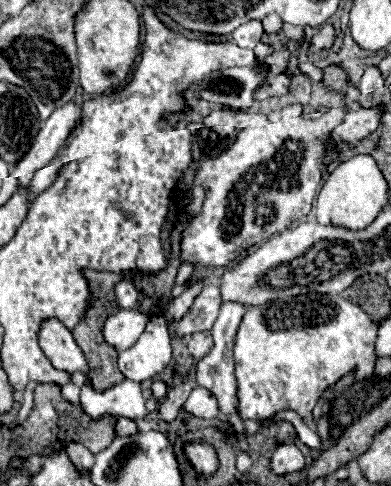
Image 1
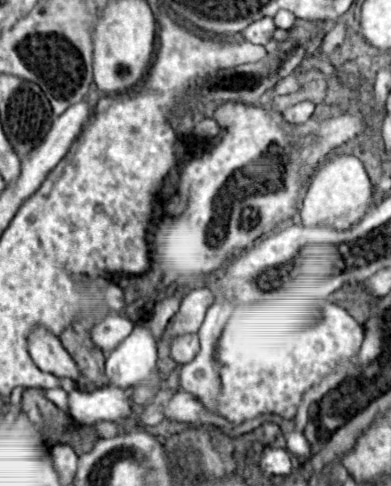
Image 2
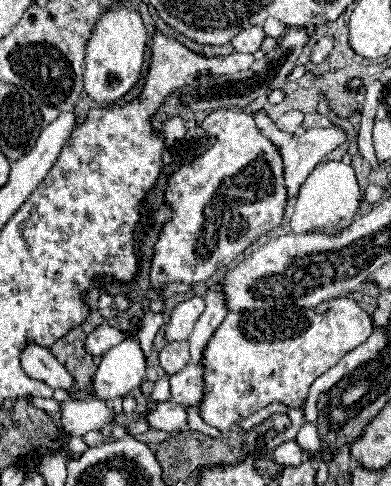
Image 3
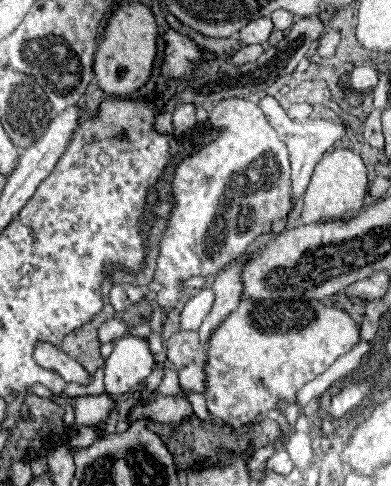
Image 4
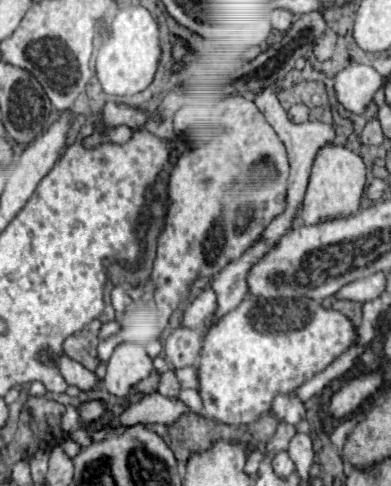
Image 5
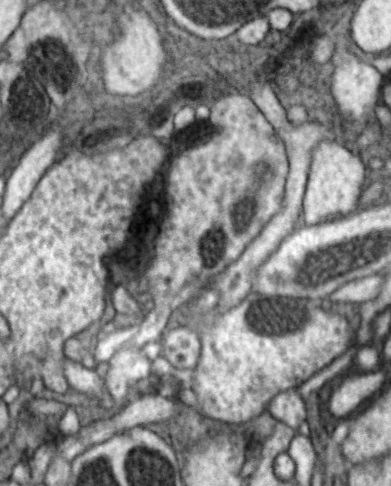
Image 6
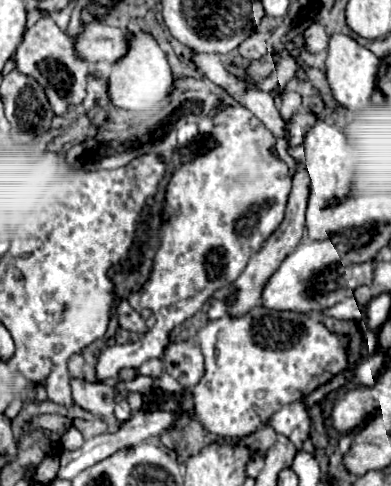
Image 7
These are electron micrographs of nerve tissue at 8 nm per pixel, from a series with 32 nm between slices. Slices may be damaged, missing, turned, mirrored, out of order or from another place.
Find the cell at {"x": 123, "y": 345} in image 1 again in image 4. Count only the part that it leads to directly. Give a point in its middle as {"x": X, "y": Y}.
{"x": 115, "y": 328}

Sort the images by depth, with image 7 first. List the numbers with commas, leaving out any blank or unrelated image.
7, 6, 5, 4, 3, 2, 1

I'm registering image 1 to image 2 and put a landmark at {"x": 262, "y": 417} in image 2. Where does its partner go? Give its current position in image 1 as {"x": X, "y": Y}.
{"x": 276, "y": 414}

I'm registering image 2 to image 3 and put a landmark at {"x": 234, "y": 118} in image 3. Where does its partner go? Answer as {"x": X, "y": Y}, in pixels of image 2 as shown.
{"x": 244, "y": 109}

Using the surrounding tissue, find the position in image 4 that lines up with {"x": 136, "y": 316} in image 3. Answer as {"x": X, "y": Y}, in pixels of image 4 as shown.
{"x": 146, "y": 307}

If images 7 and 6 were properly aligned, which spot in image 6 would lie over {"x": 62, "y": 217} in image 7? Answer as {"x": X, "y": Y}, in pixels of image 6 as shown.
{"x": 59, "y": 202}

